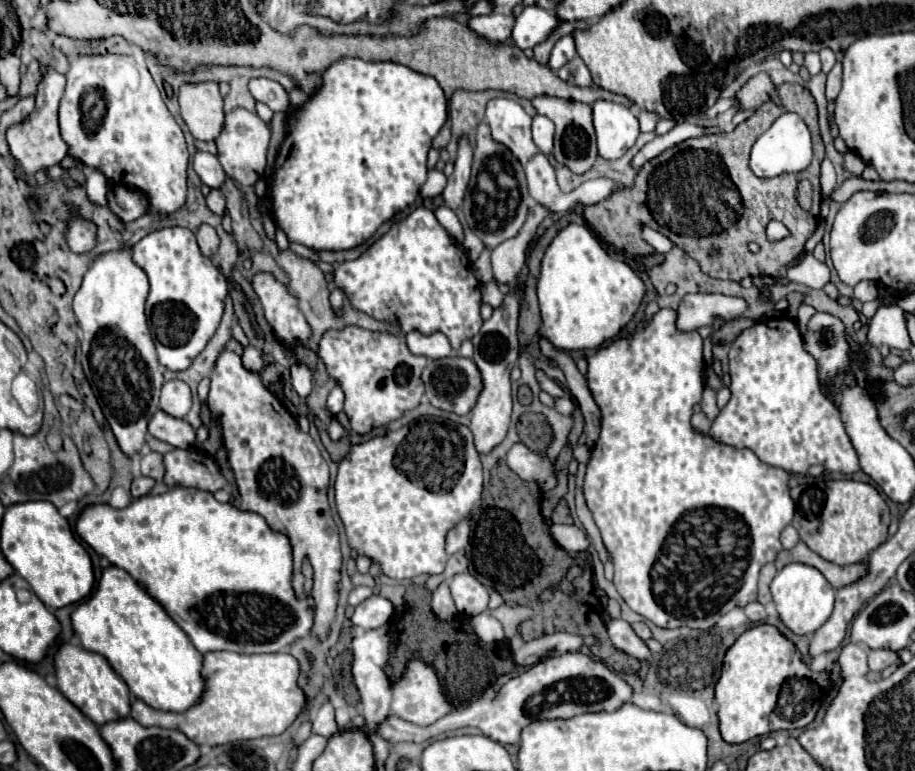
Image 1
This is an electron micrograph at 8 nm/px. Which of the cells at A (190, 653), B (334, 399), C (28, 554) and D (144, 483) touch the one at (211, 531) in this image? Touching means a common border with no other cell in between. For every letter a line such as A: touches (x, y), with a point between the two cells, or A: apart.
A: touches (160, 605)
B: apart
C: touches (79, 538)
D: touches (141, 497)

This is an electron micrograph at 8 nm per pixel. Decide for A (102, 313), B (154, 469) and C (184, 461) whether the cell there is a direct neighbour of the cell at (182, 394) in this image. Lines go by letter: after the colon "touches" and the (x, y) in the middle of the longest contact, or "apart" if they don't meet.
A: touches (160, 394)
B: apart
C: apart

